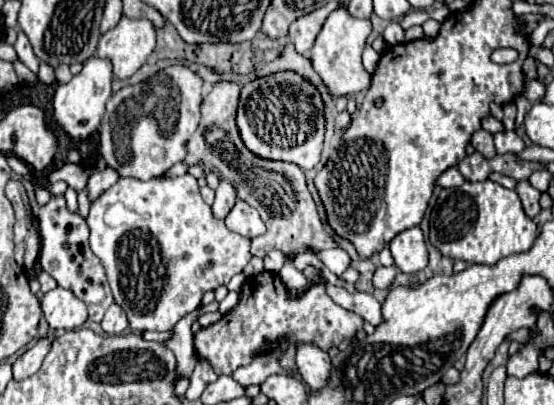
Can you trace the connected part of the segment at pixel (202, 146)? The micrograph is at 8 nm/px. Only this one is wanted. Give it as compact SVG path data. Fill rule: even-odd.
M227 81L213 85L211 93L201 103L201 123L187 143L189 153L183 163L189 167L199 165L203 167L205 175L215 173L219 179L229 181L235 187L237 197L259 211L267 225L267 233L251 241L251 253L255 257L265 257L271 249L281 249L285 255L293 255L305 253L307 249L337 247L333 239L325 233L323 223L317 217L317 207L307 191L301 167L287 161L257 157L243 145L235 123L237 103L239 85Z

